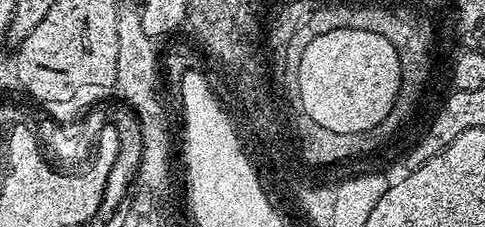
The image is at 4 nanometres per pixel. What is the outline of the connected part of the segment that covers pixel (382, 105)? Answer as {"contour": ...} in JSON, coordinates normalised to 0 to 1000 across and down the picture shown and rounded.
{"contour":[[[705,128],[672,145],[641,181],[625,233],[629,335],[619,379],[631,480],[643,489],[647,533],[693,586],[746,586],[788,533],[819,445],[825,392],[821,233],[814,207],[779,145]]]}

